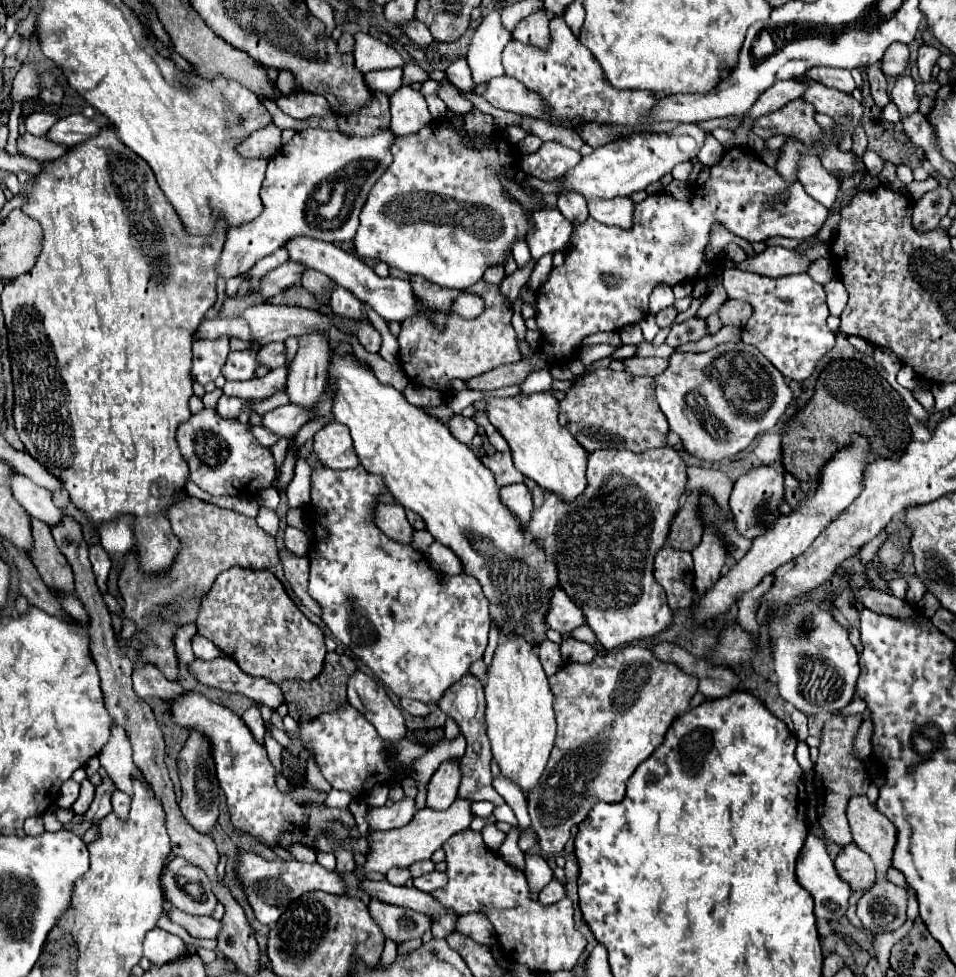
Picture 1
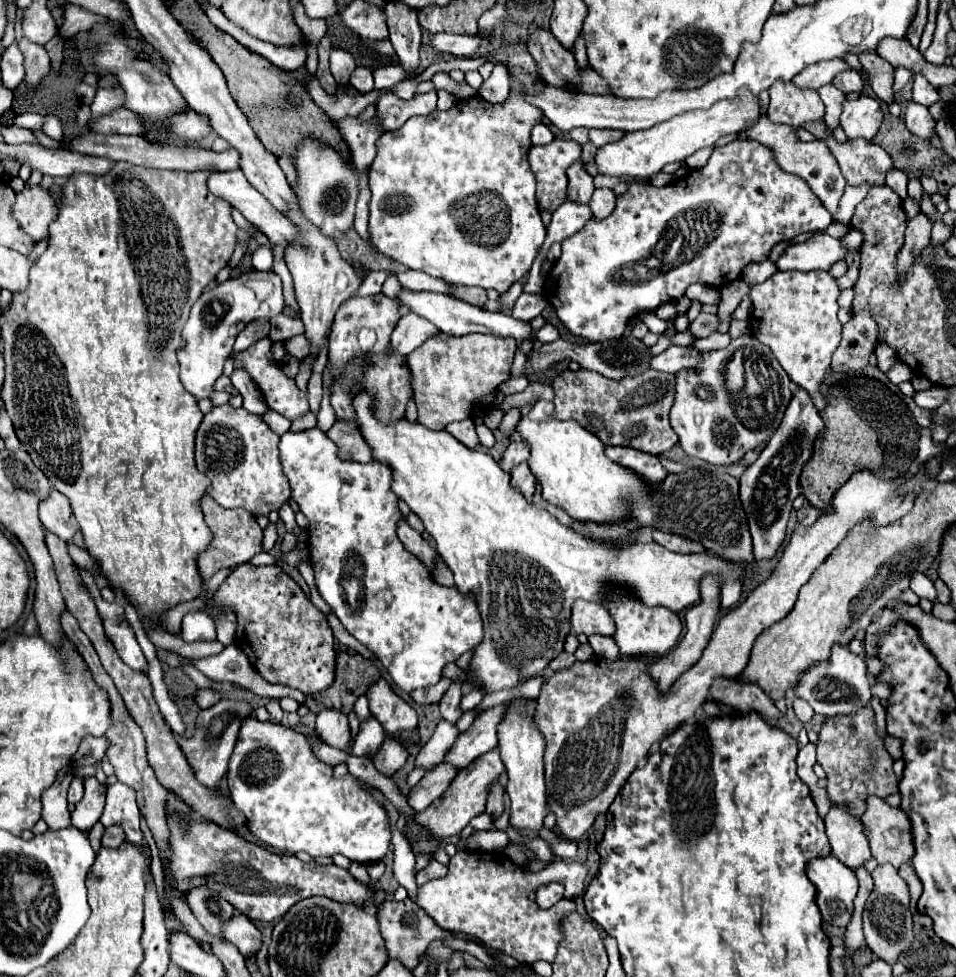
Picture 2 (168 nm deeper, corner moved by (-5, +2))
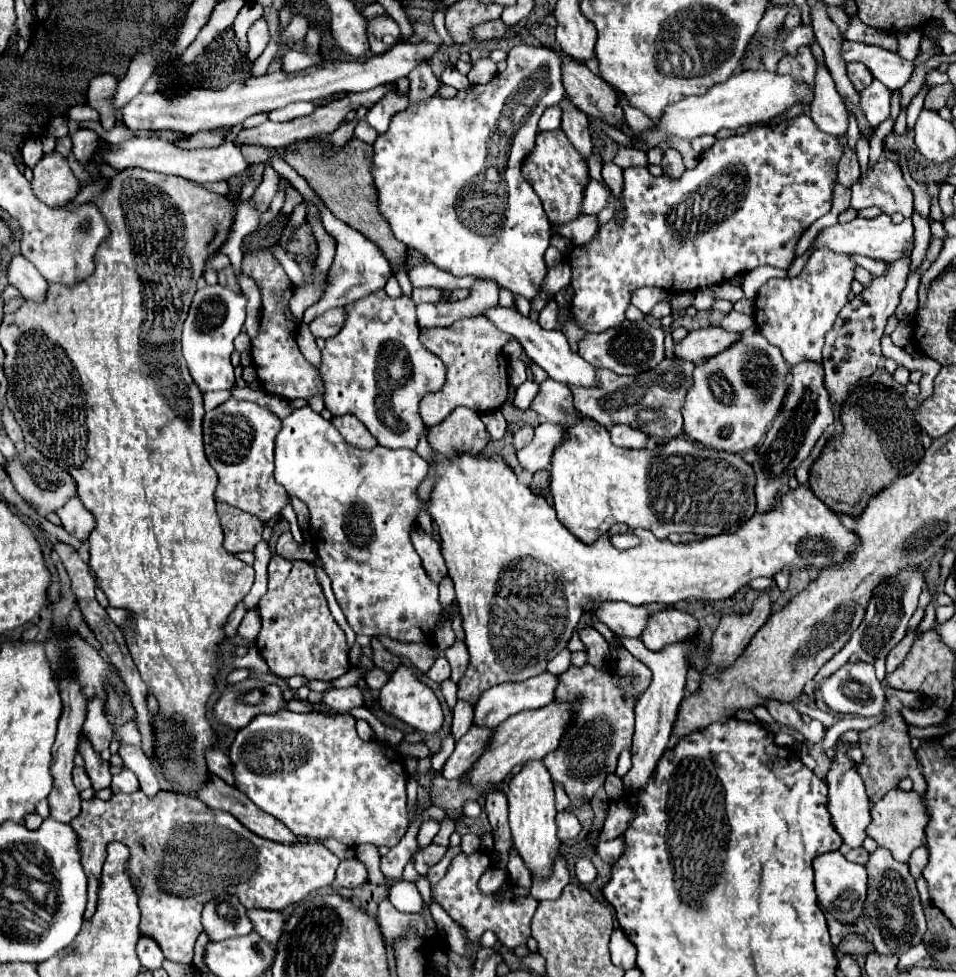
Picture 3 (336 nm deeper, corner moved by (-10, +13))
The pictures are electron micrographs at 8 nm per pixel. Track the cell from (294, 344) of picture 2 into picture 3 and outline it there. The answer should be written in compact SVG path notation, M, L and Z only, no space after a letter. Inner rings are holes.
M338 307L338 309L330 309L330 311L318 315L308 327L310 327L314 337L328 339L328 337L334 337L340 331L342 319L344 319L344 309Z

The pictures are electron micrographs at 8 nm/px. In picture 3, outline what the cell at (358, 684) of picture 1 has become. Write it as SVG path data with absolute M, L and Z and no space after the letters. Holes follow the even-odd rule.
M400 665L400 667L390 675L388 683L380 689L378 703L380 703L380 707L382 707L386 713L398 717L400 721L408 723L410 727L418 729L420 733L434 733L434 731L438 731L440 725L442 725L442 709L440 709L440 703L438 703L438 699L436 699L436 695L432 693L430 687L426 687L424 683L420 683L420 681L414 677L412 669L404 667L404 665Z

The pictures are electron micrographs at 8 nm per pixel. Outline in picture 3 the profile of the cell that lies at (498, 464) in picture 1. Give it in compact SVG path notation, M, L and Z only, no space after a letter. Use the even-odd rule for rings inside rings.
M520 427L516 433L514 433L514 447L516 449L522 449L524 445L528 445L534 437L534 429L532 427Z

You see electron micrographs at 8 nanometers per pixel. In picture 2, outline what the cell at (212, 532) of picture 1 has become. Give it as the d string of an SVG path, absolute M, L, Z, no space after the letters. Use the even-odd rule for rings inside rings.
M203 496L201 500L201 508L205 514L205 522L213 532L213 542L211 546L199 556L199 572L205 580L209 580L217 570L221 568L235 568L239 564L249 562L255 554L261 552L261 540L263 540L263 530L259 528L255 516L251 516L247 510L239 508L239 510L227 510L219 504L215 504L215 500L211 500L211 496Z

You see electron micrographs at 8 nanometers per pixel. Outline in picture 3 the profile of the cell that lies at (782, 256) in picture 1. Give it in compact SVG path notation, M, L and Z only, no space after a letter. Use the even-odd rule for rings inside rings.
M878 215L874 219L864 219L864 217L856 217L854 221L848 223L836 223L832 227L822 229L816 239L810 245L810 251L816 249L824 249L828 247L834 253L858 253L858 255L866 255L872 259L882 259L886 263L896 261L898 257L902 257L902 253L912 251L912 241L914 241L914 227L912 227L912 219L904 219L902 223L894 225L890 221L888 215Z

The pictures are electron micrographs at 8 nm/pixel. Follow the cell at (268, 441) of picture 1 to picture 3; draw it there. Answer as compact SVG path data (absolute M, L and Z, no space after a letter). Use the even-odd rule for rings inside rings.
M304 406L294 410L294 413L290 413L286 419L282 419L282 431L276 437L276 471L274 471L274 475L276 475L276 481L280 485L284 485L290 495L302 499L308 505L310 515L312 515L312 519L310 519L310 539L312 539L312 545L314 545L314 549L316 549L316 553L318 553L318 557L322 561L324 571L332 579L332 591L334 591L336 601L338 601L340 609L344 611L344 617L346 617L348 625L352 627L352 631L356 635L368 635L368 637L372 637L372 635L386 635L386 637L390 637L394 641L400 641L400 643L420 643L420 645L432 647L434 645L434 631L436 631L436 627L440 623L446 623L452 617L452 613L458 613L458 609L456 609L456 603L446 605L446 607L440 603L438 585L428 577L428 573L424 573L420 557L418 557L418 553L416 553L416 549L412 547L412 541L410 541L410 531L412 531L412 527L416 523L416 513L422 509L422 503L416 497L416 489L428 475L428 463L416 451L410 451L410 449L394 451L394 449L388 449L388 447L382 447L382 445L376 445L370 451L358 449L358 447L346 443L330 421L322 419L319 413L316 413L308 406Z

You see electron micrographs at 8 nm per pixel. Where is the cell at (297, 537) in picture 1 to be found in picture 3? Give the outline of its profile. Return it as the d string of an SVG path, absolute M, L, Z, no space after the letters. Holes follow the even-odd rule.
M290 531L280 535L280 539L276 543L276 553L282 555L284 559L304 559L304 561L314 561L316 559L314 547L312 545L298 545Z

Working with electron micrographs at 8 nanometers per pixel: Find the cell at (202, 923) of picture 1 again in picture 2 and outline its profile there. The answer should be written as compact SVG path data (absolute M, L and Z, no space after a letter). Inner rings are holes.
M235 914L227 924L223 924L223 934L227 940L231 940L239 952L249 958L255 956L261 950L261 932L259 928L243 914Z

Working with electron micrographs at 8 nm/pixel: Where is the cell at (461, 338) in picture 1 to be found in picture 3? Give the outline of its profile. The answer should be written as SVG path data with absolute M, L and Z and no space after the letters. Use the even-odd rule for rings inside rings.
M470 317L440 329L422 329L420 343L440 357L446 365L446 383L436 393L426 393L420 401L420 417L428 427L438 425L456 407L464 405L478 413L502 407L508 397L508 361L504 361L504 345L510 341L508 333L500 333L490 321Z

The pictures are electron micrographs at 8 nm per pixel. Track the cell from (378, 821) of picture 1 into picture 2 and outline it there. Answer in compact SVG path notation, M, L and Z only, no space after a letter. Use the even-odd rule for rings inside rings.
M447 762L439 764L435 770L429 770L421 782L417 786L413 786L411 794L409 794L409 804L415 812L423 812L427 808L427 804L431 804L433 800L437 800L447 786L451 784L451 780L457 776L455 768L447 768Z

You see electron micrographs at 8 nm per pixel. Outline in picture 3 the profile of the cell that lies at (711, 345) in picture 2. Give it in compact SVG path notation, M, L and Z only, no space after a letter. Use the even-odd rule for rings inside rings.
M730 311L722 319L722 329L732 331L732 333L740 333L740 331L752 327L752 325L754 325L754 319L750 315L742 315L742 313L736 313L736 311Z

